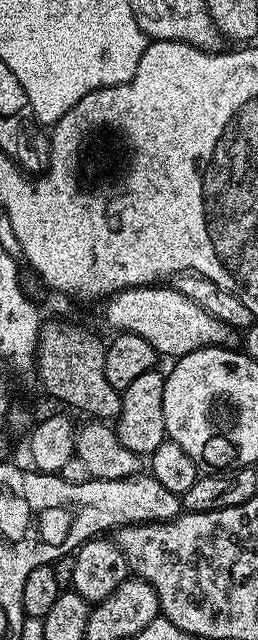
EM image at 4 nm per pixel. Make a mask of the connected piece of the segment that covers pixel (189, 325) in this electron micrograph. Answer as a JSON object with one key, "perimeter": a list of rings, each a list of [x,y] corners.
{"perimeter":[[[149,285],[147,287],[131,287],[118,291],[103,304],[104,319],[116,333],[129,331],[138,337],[146,337],[150,345],[154,345],[157,356],[172,355],[179,357],[186,353],[194,353],[203,347],[222,347],[237,342],[238,335],[233,328],[218,321],[218,317],[210,317],[202,305],[194,305],[190,297],[178,293],[172,285]]]}

